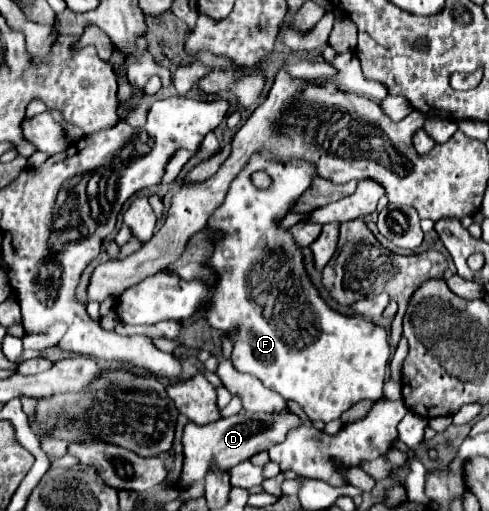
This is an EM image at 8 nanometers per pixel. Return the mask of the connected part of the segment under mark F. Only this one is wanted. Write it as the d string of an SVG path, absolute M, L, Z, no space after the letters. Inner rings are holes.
M263 150L255 152L241 174L231 182L225 202L209 218L205 232L213 242L213 252L207 260L207 266L217 272L215 282L203 280L177 280L163 272L135 284L119 296L117 316L127 324L155 324L161 320L185 322L205 306L205 320L215 330L235 332L231 362L239 372L253 374L267 388L283 396L285 400L297 402L309 420L331 422L341 418L359 400L379 400L383 394L383 380L387 374L387 364L391 348L387 342L387 330L381 324L375 324L369 318L343 316L331 310L321 298L303 266L303 250L293 240L293 236L279 226L297 198L311 186L311 180L317 176L317 170L307 160L277 160L273 152ZM253 172L267 172L271 176L271 186L267 190L257 190L251 184Z

